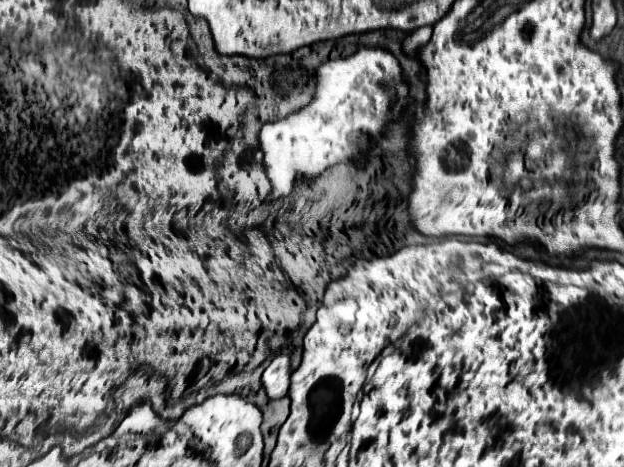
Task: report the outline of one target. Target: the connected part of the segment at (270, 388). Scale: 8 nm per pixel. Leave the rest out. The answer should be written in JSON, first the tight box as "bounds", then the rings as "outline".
{"bounds":[261,354,291,398],"outline":[[[281,354],[271,360],[271,364],[265,368],[261,382],[267,390],[269,398],[283,398],[289,392],[289,380],[291,380],[291,358]]]}

